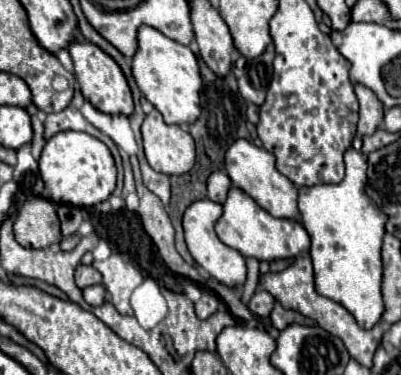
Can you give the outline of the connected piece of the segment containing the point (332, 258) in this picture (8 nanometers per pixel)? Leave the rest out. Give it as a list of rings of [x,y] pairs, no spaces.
[[[353,147],[345,153],[345,177],[339,185],[315,185],[299,189],[299,211],[311,237],[311,261],[315,289],[319,295],[341,303],[363,329],[381,321],[381,245],[385,235],[385,213],[365,193],[367,161]]]

